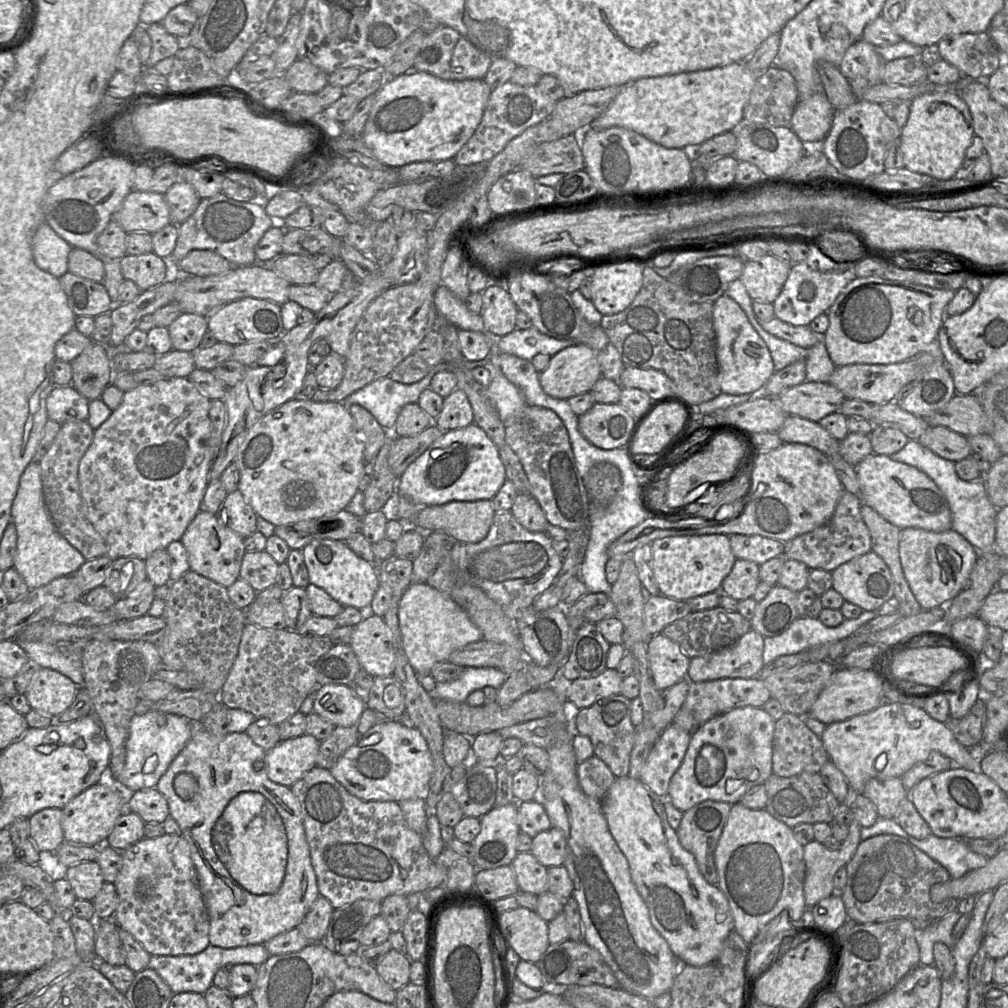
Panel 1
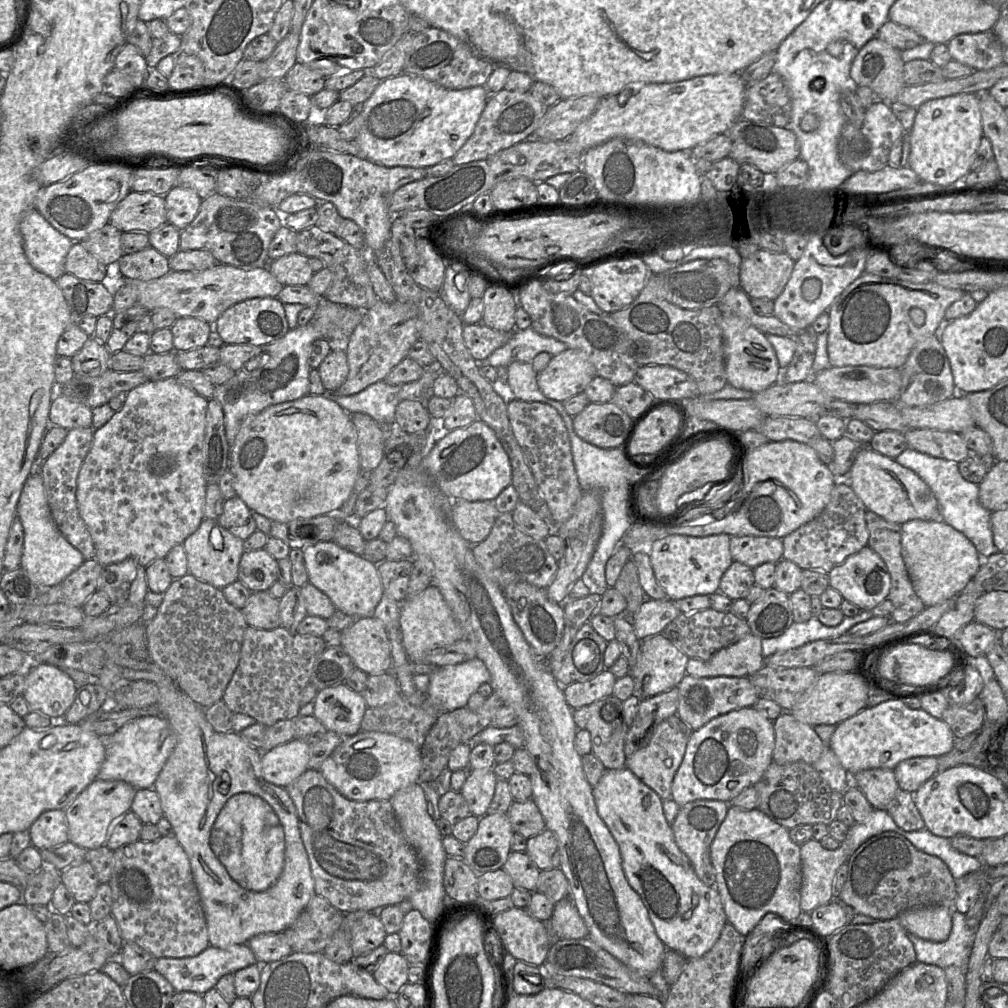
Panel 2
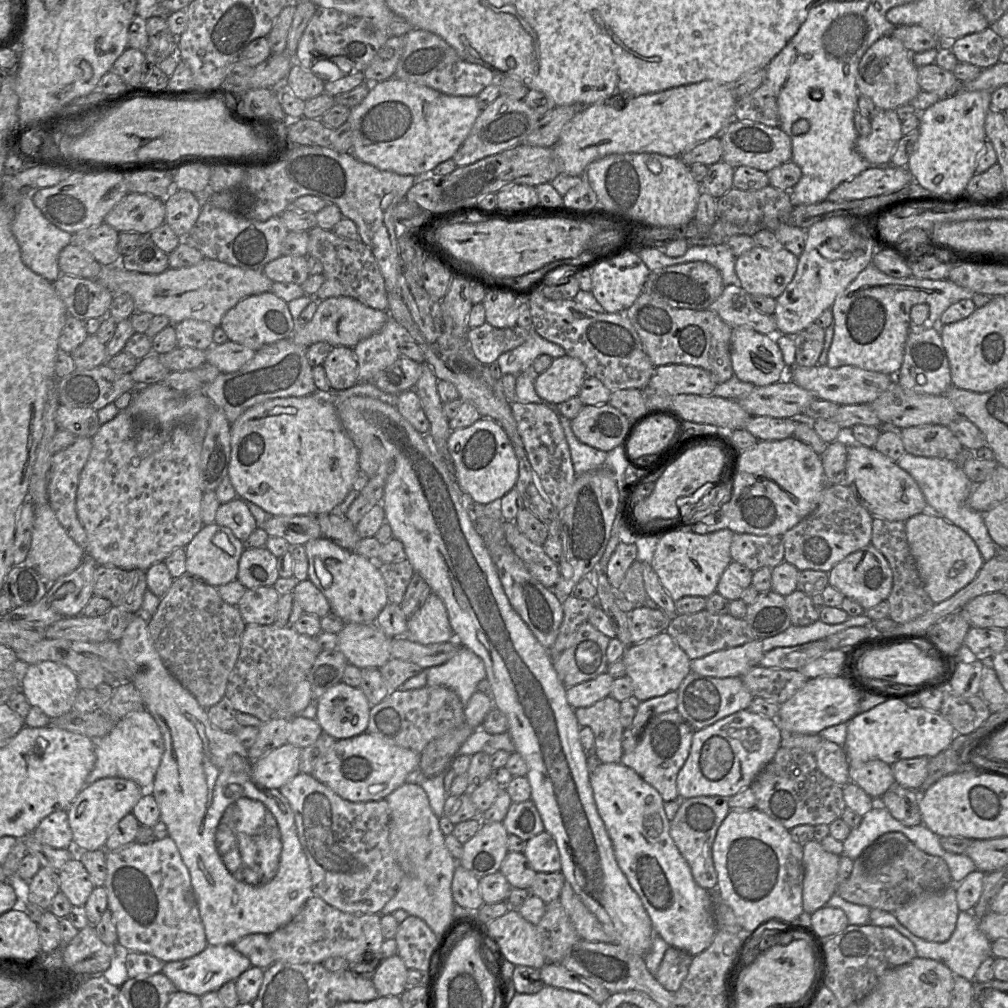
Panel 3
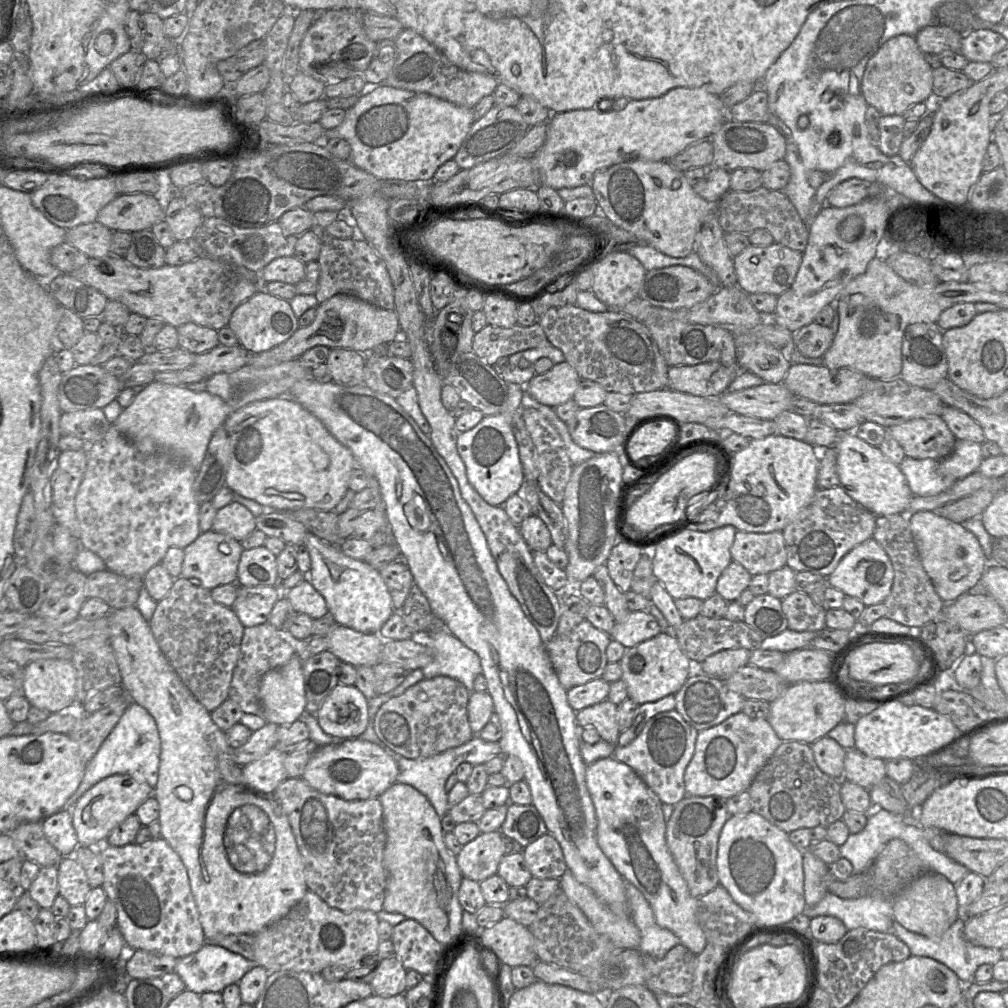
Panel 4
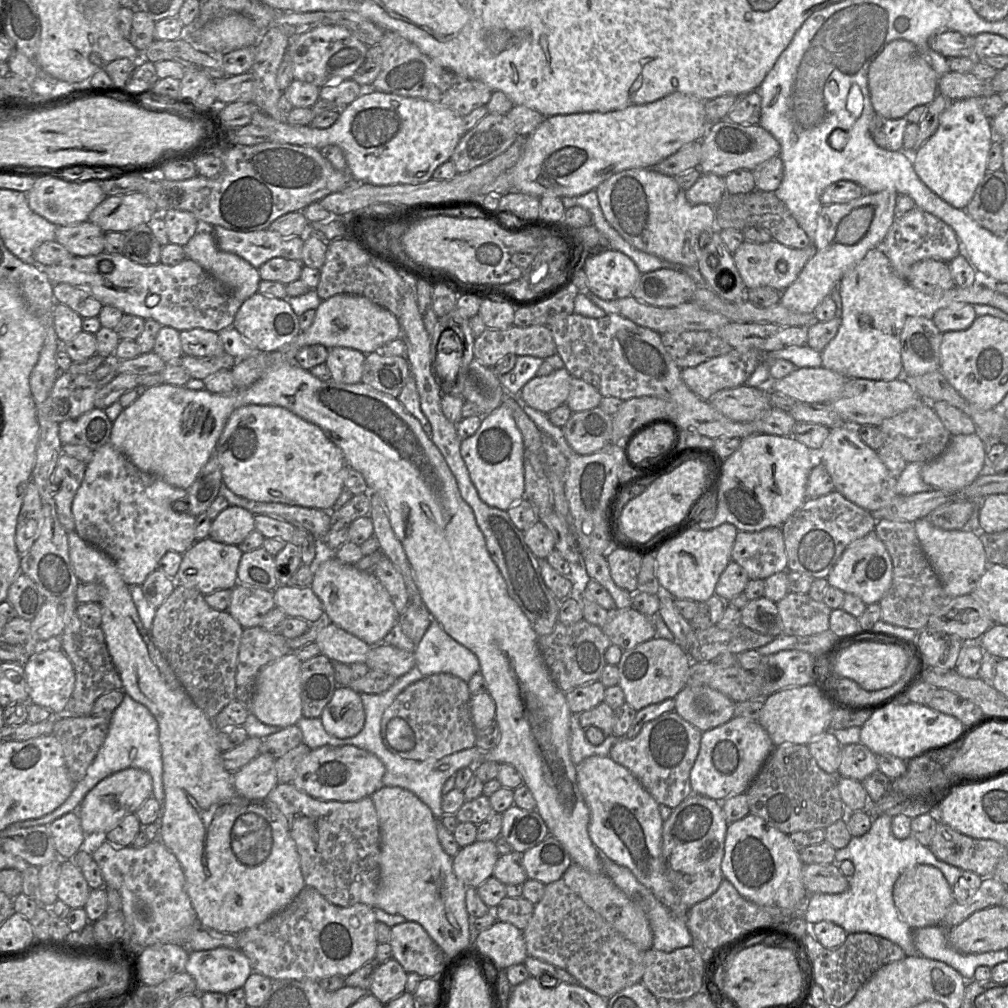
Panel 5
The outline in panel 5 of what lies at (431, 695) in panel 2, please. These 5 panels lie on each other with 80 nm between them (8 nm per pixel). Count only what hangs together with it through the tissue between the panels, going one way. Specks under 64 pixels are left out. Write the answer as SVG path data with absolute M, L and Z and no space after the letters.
M435 620L416 645L414 656L415 666L424 677L448 673L468 682L480 671L476 655L454 640Z

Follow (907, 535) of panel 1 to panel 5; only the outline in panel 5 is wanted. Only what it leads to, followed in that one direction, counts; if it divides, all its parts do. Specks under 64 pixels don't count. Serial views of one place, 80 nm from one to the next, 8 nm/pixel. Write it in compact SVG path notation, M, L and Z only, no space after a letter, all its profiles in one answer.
M926 518L916 520L913 525L921 548L948 597L973 593L980 577L988 569L988 560L979 536L968 530L944 530L935 527Z

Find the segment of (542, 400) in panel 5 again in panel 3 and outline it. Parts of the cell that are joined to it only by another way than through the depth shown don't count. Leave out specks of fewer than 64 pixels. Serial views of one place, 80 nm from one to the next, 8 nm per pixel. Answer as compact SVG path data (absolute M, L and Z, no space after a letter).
M566 354L553 358L551 365L536 376L534 387L544 400L561 404L579 394L586 377L582 361Z

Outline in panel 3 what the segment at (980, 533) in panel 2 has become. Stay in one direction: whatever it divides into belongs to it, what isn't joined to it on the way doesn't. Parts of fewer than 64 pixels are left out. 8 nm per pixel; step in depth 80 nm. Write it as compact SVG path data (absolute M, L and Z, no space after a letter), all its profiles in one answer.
M905 452L896 463L916 481L923 493L928 510L941 515L947 521L964 530L975 542L984 561L997 554L997 546L991 539L984 523L984 512L978 512L969 506L969 496L977 484L974 484L965 475L956 461L916 456Z

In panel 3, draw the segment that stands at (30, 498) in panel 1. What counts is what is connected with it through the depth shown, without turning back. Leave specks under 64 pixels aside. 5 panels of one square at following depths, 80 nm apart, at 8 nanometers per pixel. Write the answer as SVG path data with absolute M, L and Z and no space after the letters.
M45 503L36 506L31 546L26 561L22 565L35 569L49 584L72 572L82 563L85 557L86 551L67 534L56 518L50 504Z

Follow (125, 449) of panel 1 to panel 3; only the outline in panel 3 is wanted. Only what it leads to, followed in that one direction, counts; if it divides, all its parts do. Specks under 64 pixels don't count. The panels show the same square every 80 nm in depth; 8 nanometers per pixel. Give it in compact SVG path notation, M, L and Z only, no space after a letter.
M128 409L120 410L110 421L102 424L92 437L92 448L83 467L76 494L76 512L84 527L88 543L86 553L97 565L110 565L125 570L141 569L144 572L153 564L163 562L176 548L185 548L204 526L201 517L203 491L200 487L201 442L198 441L187 426L177 426L170 431L138 424Z

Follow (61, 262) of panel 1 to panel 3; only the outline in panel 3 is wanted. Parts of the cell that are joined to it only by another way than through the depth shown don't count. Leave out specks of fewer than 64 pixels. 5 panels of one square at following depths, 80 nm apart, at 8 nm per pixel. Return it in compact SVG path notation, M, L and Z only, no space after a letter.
M20 193L11 225L12 233L20 248L23 263L34 273L54 283L61 271L58 265L60 252L72 243L72 235L63 231L45 218L32 201L32 193Z

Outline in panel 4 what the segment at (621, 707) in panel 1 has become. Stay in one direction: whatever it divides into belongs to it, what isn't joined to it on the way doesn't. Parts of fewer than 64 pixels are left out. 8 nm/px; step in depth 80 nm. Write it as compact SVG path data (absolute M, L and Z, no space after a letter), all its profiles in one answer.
M606 699L577 711L576 721L583 728L593 726L601 740L617 745L621 733L617 722L617 713L618 706Z

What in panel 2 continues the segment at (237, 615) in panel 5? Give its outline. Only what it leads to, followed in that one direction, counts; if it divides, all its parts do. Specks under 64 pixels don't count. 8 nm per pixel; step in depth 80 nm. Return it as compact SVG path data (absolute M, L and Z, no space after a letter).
M268 591L252 592L241 609L247 624L264 630L280 627L279 600Z

